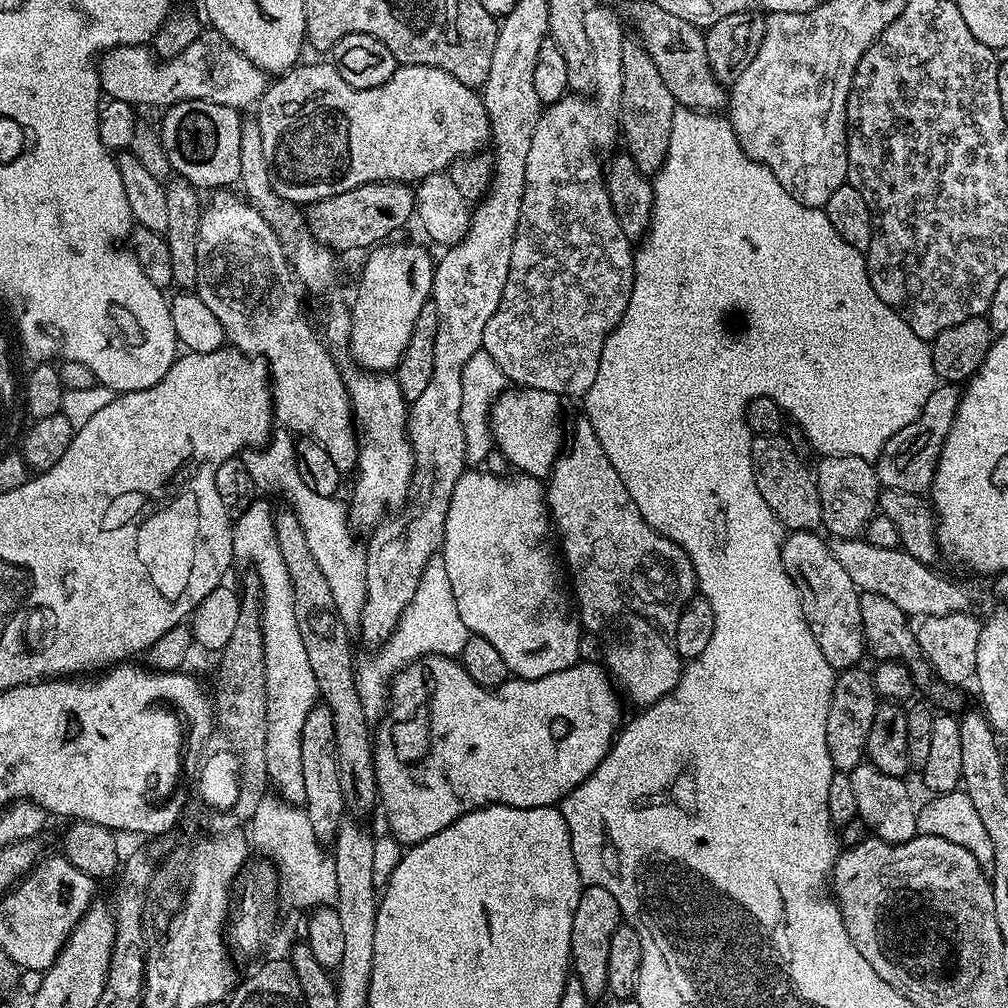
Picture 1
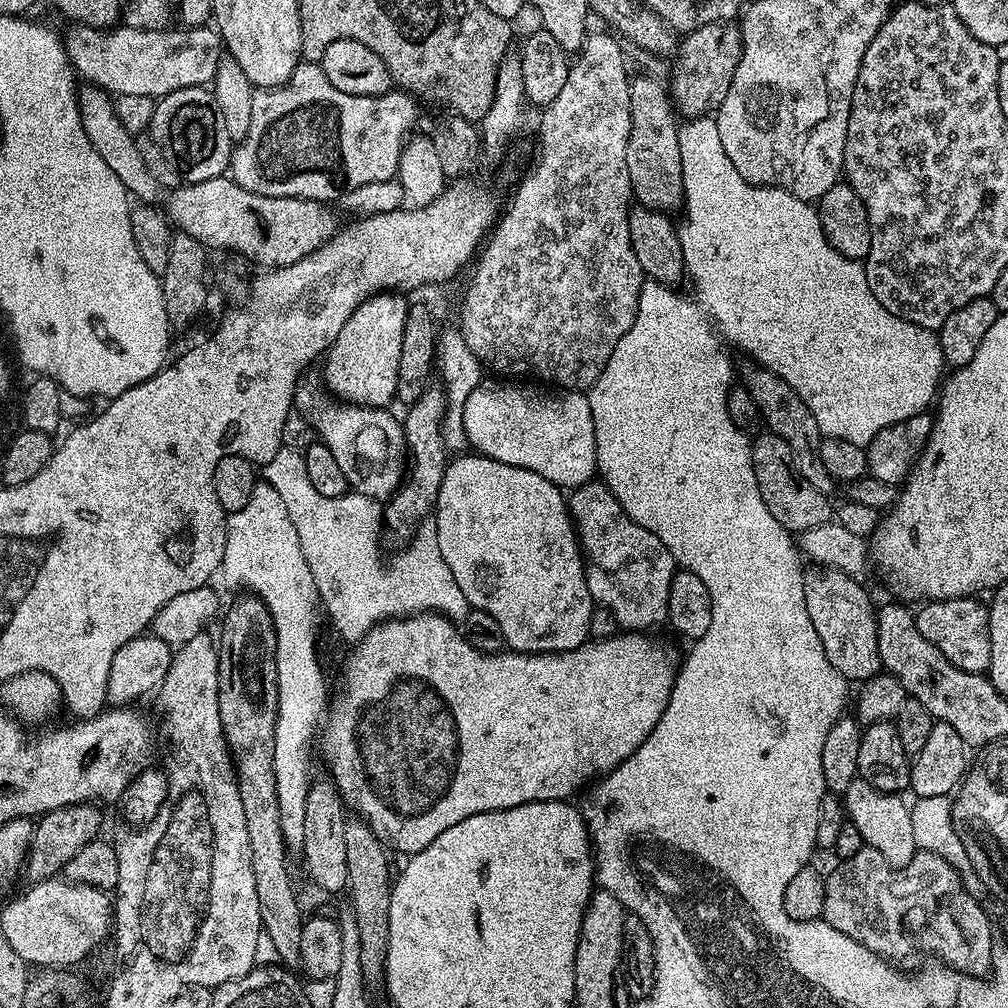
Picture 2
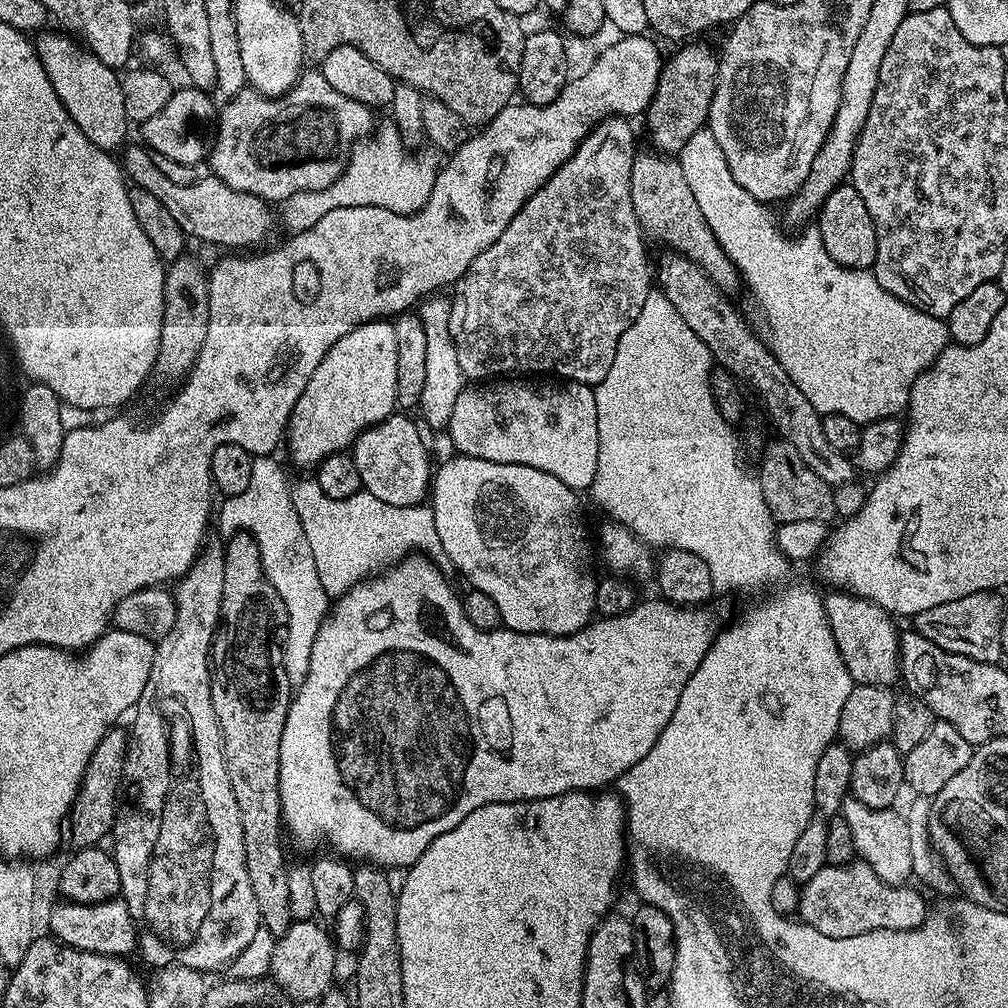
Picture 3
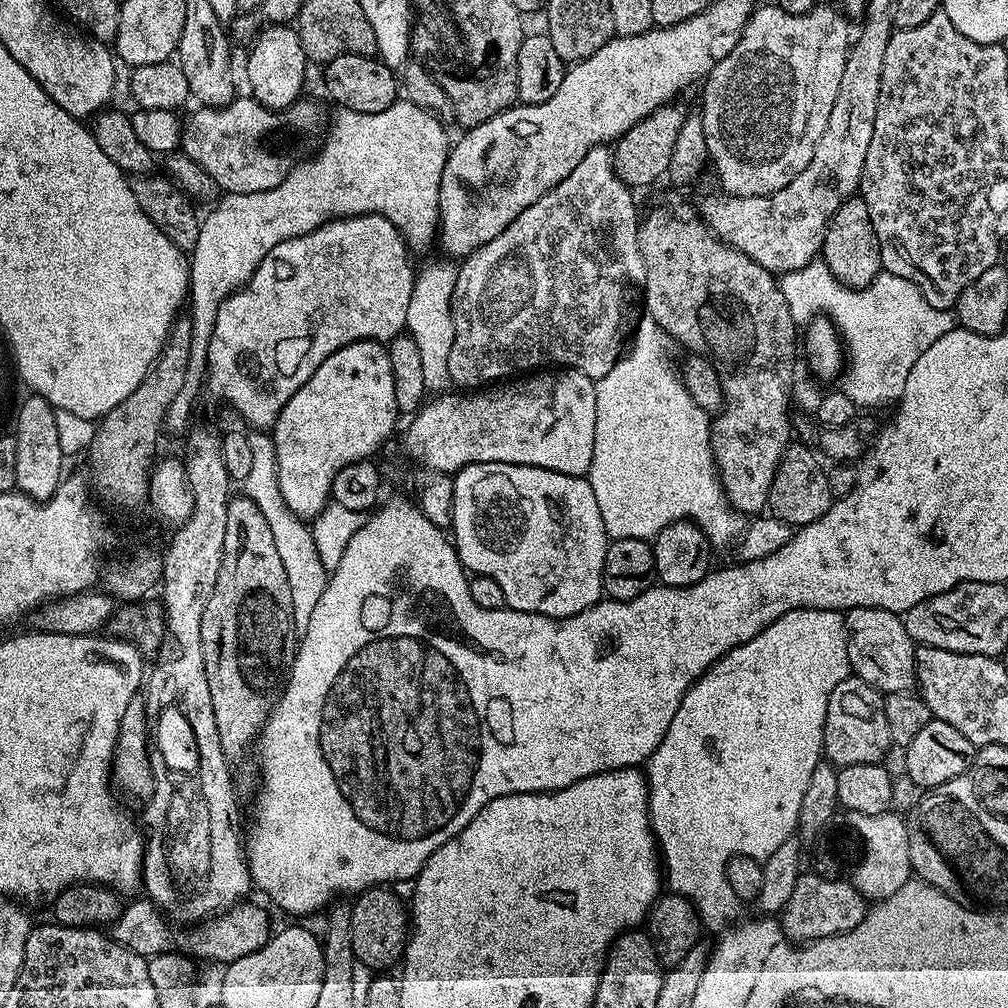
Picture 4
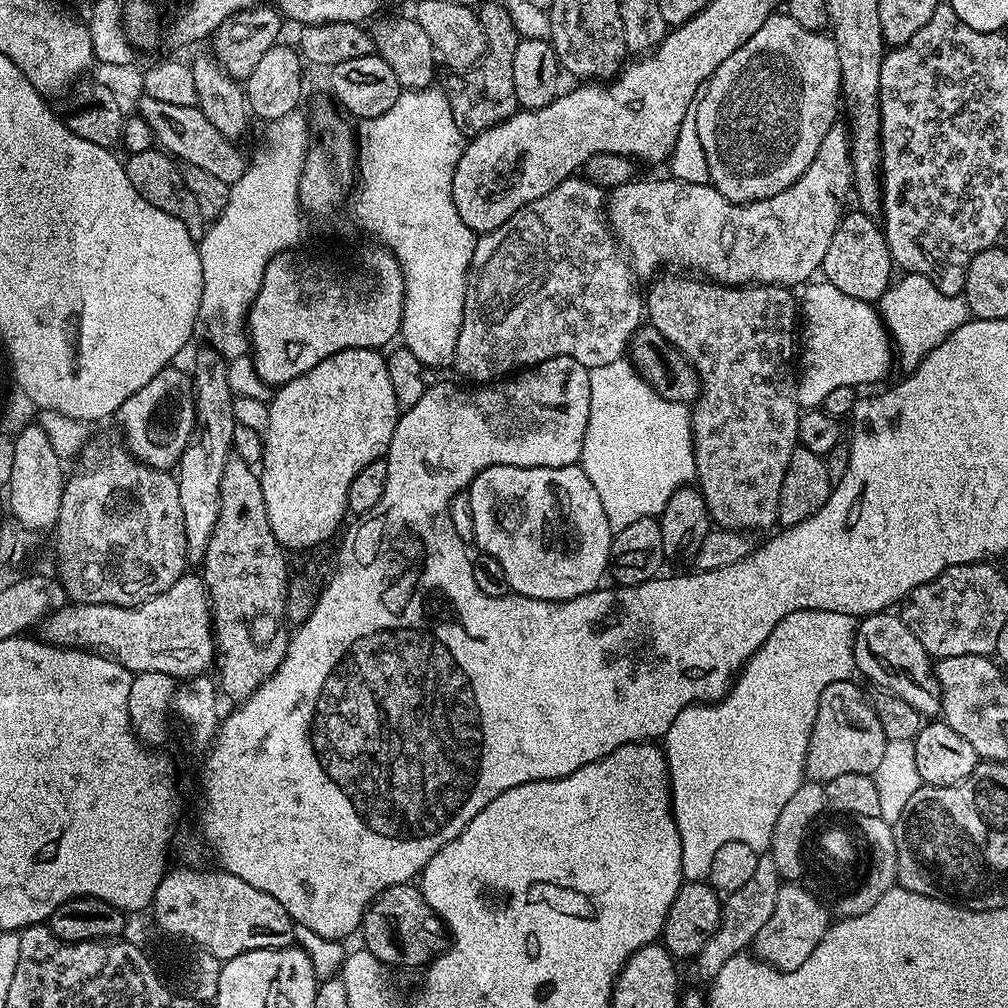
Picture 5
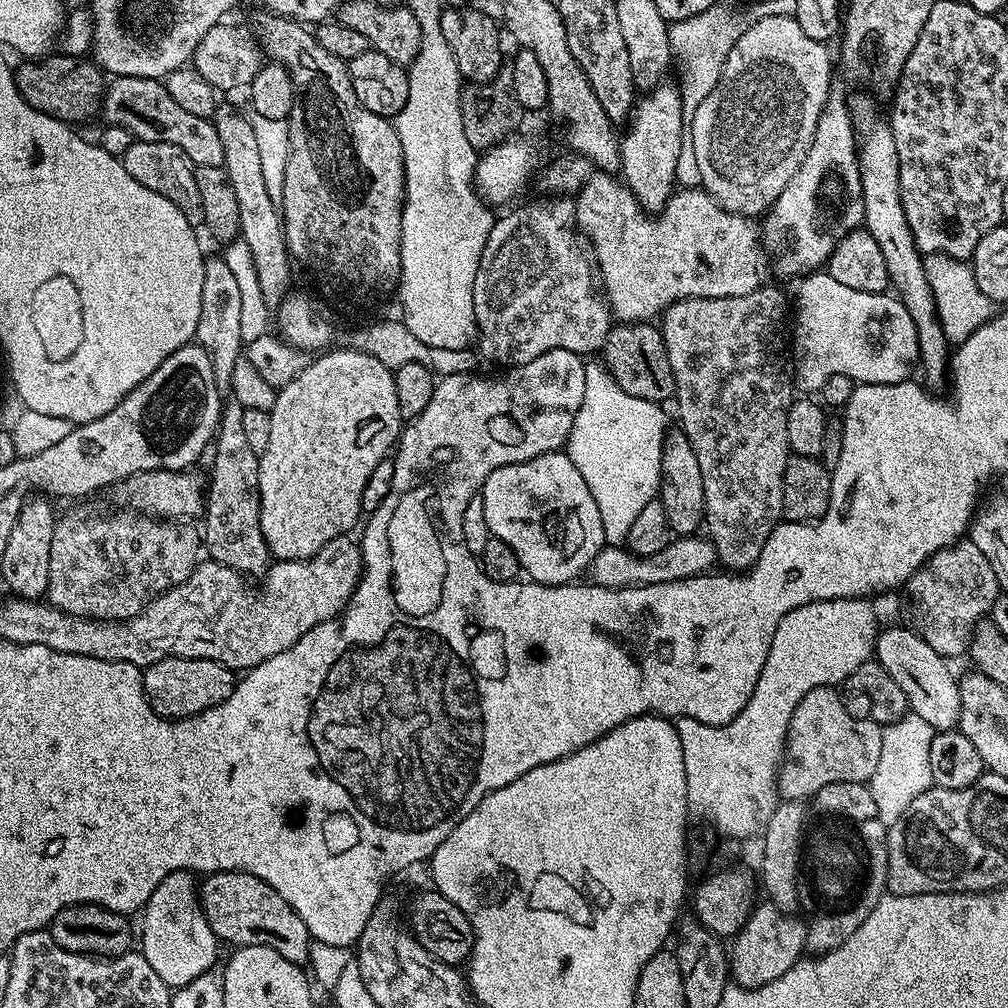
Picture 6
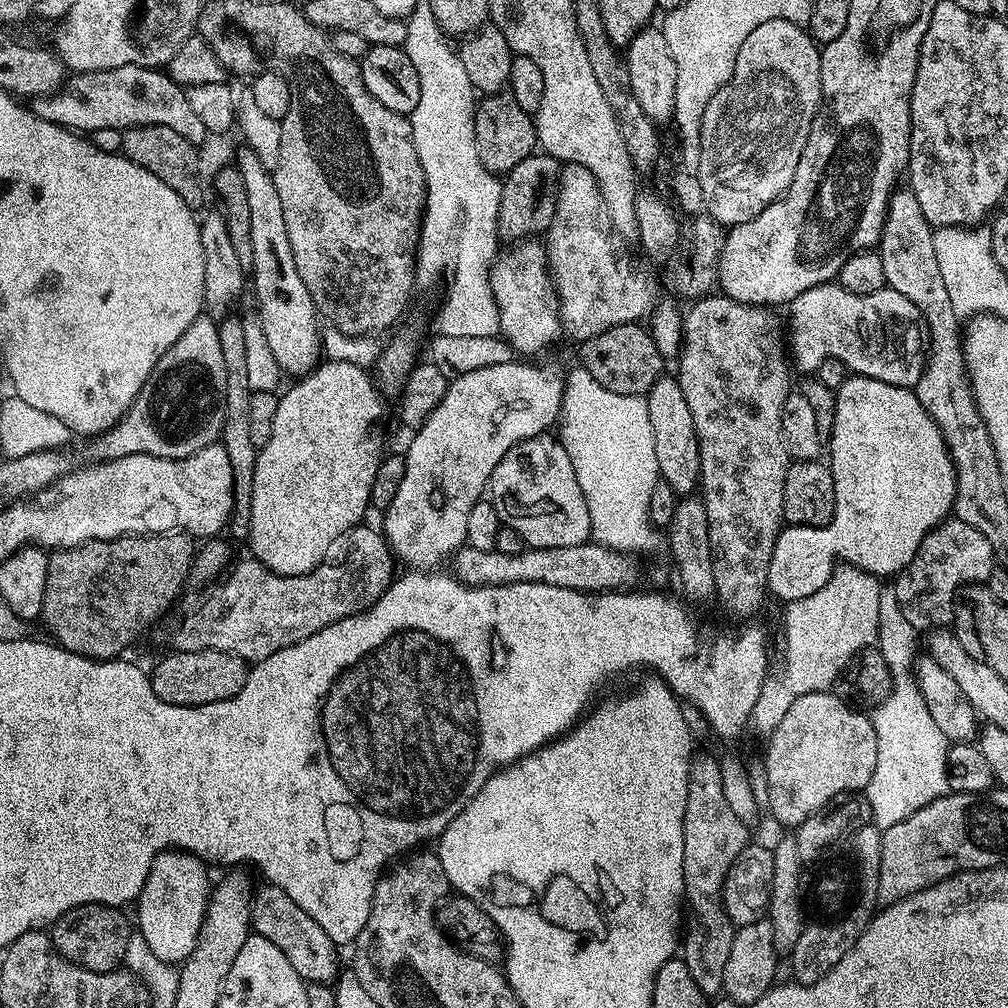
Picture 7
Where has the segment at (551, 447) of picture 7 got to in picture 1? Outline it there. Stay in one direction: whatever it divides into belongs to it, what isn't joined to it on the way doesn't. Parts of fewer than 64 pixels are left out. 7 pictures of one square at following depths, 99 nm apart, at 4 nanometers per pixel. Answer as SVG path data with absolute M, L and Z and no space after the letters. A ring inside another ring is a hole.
M466 470L462 474L462 478L458 478L458 486L454 486L454 494L450 494L450 510L446 510L442 555L446 562L446 574L450 578L450 587L454 589L454 601L457 602L458 612L462 616L462 621L468 627L469 633L473 636L486 638L488 642L492 643L502 658L505 659L505 664L513 677L522 680L537 680L546 674L558 674L578 663L580 660L578 644L582 633L582 625L579 615L574 611L574 600L566 587L565 577L563 575L560 577L556 573L556 560L558 564L557 549L555 547L552 549L550 545L544 544L548 540L548 535L551 537L554 532L554 525L550 519L546 503L545 489L537 477L523 474L508 475L487 470Z

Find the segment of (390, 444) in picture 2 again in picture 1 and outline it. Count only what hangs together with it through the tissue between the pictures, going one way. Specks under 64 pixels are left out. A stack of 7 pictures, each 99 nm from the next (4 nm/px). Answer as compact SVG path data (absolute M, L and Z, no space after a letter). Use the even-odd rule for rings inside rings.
M216 190L211 196L212 201L206 204L207 211L200 217L198 230L196 295L206 302L214 318L222 322L225 341L231 347L245 352L247 356L259 354L266 361L275 423L293 434L311 436L322 445L326 454L330 454L330 458L334 458L334 466L338 466L341 474L351 473L354 468L354 417L342 368L336 365L329 345L321 339L317 329L315 332L300 313L297 285L285 245L266 218L262 218L255 205L247 199L239 195L236 197L232 190Z

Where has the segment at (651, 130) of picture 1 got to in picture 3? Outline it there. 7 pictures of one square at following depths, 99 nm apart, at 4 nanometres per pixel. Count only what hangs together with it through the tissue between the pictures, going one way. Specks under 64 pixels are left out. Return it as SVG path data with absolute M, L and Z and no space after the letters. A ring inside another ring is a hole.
M637 151L630 170L630 202L634 202L634 214L640 223L640 231L649 241L657 240L664 244L660 246L667 246L671 251L690 257L721 290L739 285L742 277L724 248L716 241L714 230L710 230L706 218L702 218L702 210L698 210L698 201L690 191L686 174L682 174L679 159L672 154L647 151Z

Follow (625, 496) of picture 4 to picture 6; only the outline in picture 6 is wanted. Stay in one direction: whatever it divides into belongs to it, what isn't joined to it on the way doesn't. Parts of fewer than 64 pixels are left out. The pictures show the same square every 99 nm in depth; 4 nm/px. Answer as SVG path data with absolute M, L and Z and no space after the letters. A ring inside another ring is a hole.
M585 363L586 394L582 394L582 406L574 418L574 426L568 435L566 451L570 462L578 466L578 474L590 486L594 502L598 502L598 514L602 514L604 539L609 545L620 546L627 541L628 531L646 502L657 499L660 485L660 459L664 453L664 412L659 403L643 401L620 389L603 363Z

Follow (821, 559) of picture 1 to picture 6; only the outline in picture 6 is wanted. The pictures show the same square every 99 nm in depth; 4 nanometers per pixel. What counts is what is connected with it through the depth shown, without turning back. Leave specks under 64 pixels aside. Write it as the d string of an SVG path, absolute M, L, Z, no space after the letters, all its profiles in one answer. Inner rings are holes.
M907 626L901 628L886 627L876 637L874 659L880 663L902 686L902 694L906 694L908 707L922 722L926 722L936 732L953 731L960 723L962 698L960 697L960 681L957 673L952 673L952 668L947 659L926 646L924 639L917 632Z

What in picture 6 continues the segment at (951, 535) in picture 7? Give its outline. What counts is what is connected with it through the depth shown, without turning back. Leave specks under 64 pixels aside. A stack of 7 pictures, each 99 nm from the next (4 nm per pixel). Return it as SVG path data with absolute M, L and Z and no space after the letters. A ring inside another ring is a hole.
M961 538L949 548L934 553L922 567L902 585L904 604L908 607L907 627L917 632L933 650L945 658L960 656L969 651L978 625L991 613L994 602L999 598L1000 583L994 578L994 566L990 566L990 558L974 546L970 538Z

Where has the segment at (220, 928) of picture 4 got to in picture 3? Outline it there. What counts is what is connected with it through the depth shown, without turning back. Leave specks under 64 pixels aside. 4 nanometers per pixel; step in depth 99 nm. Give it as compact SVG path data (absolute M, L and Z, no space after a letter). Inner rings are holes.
M123 898L107 900L101 904L70 904L60 902L52 912L48 924L52 927L51 935L61 944L86 950L103 956L119 956L128 958L137 951L138 933L136 922Z

